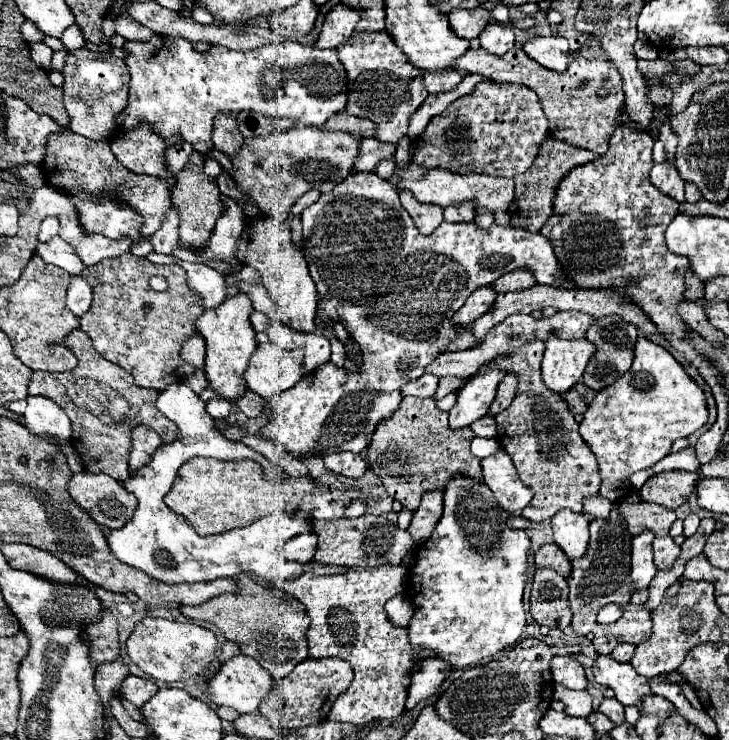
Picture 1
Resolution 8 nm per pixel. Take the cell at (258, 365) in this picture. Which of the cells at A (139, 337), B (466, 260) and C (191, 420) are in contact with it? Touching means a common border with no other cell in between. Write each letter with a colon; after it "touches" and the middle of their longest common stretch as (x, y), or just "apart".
A: apart
B: touches (290, 387)
C: apart

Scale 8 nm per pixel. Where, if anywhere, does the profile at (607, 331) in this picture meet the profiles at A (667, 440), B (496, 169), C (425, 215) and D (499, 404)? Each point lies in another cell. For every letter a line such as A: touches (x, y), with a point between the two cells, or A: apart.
A: touches (626, 372)
B: apart
C: apart
D: apart

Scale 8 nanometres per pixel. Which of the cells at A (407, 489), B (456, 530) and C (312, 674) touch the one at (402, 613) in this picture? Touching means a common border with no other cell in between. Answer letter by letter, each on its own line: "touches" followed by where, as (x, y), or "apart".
A: apart
B: touches (412, 607)
C: apart

